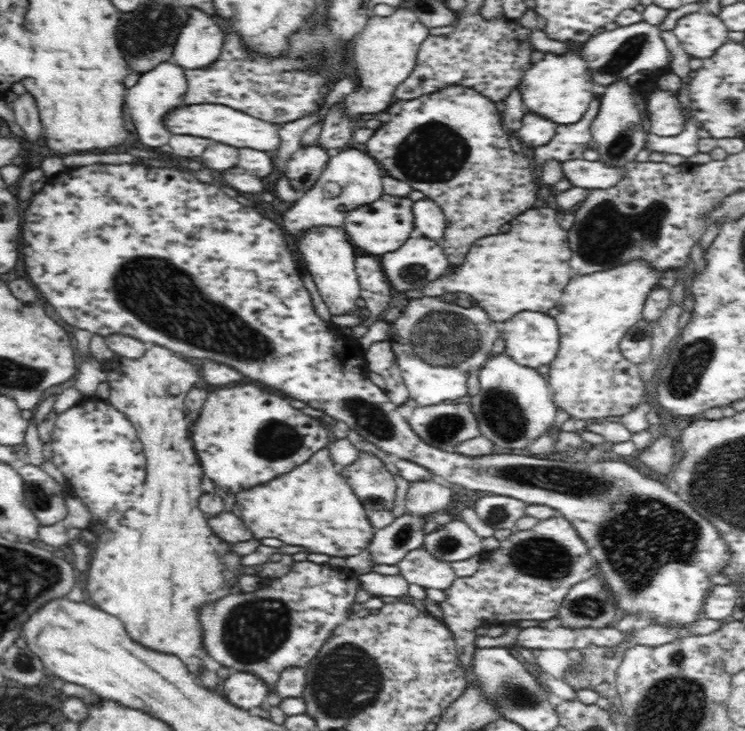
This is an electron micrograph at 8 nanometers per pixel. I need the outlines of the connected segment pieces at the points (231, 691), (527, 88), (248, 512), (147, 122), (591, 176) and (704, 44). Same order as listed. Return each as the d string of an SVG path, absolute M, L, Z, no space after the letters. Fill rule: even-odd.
M239 671L225 680L223 689L230 703L246 710L261 706L269 694L262 680L251 673Z
M567 40L567 46L571 46L562 54L547 52L541 60L532 63L532 68L524 72L522 82L518 85L522 88L524 104L530 108L530 114L542 115L546 120L558 124L574 124L578 122L588 110L590 102L594 100L597 85L592 77L592 69L588 67L588 59L582 57L580 48L582 43Z
M328 445L316 450L306 462L288 472L278 474L262 484L242 488L234 494L234 498L240 506L241 518L252 531L253 538L258 540L278 538L284 542L284 545L303 546L310 548L312 552L347 558L366 550L376 531L368 522L367 512L360 499L342 476L339 466L332 461Z
M170 61L162 62L156 68L143 73L136 85L128 90L128 94L125 94L125 110L132 118L136 134L142 144L151 148L161 148L164 144L168 144L173 133L166 128L165 117L176 108L185 105L186 92L187 77L184 76L184 69Z
M575 159L562 165L562 171L576 187L589 189L611 188L619 184L624 177L624 165L610 165L603 160L588 162Z
M694 11L681 16L673 28L690 57L708 58L728 38L728 27L710 12Z

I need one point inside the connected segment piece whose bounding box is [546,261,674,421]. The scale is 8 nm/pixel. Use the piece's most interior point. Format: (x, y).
(589, 377)

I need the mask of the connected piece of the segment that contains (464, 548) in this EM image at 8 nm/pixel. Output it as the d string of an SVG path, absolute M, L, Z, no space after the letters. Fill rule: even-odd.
M457 517L425 535L423 546L434 557L440 557L452 563L468 560L476 555L481 556L490 545L476 535L460 517Z

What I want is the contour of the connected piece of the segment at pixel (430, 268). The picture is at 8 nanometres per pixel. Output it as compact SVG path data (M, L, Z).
M426 236L410 238L394 252L384 254L381 264L398 294L410 288L425 288L448 270L444 248L440 248L438 240L428 240Z

